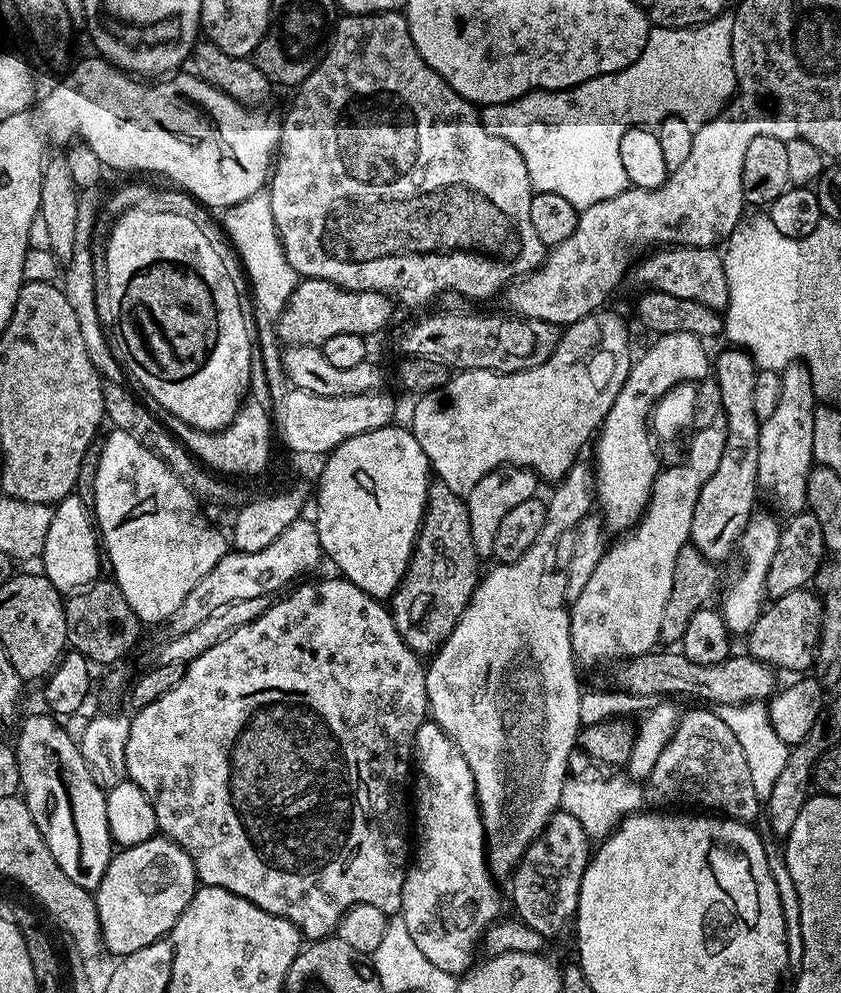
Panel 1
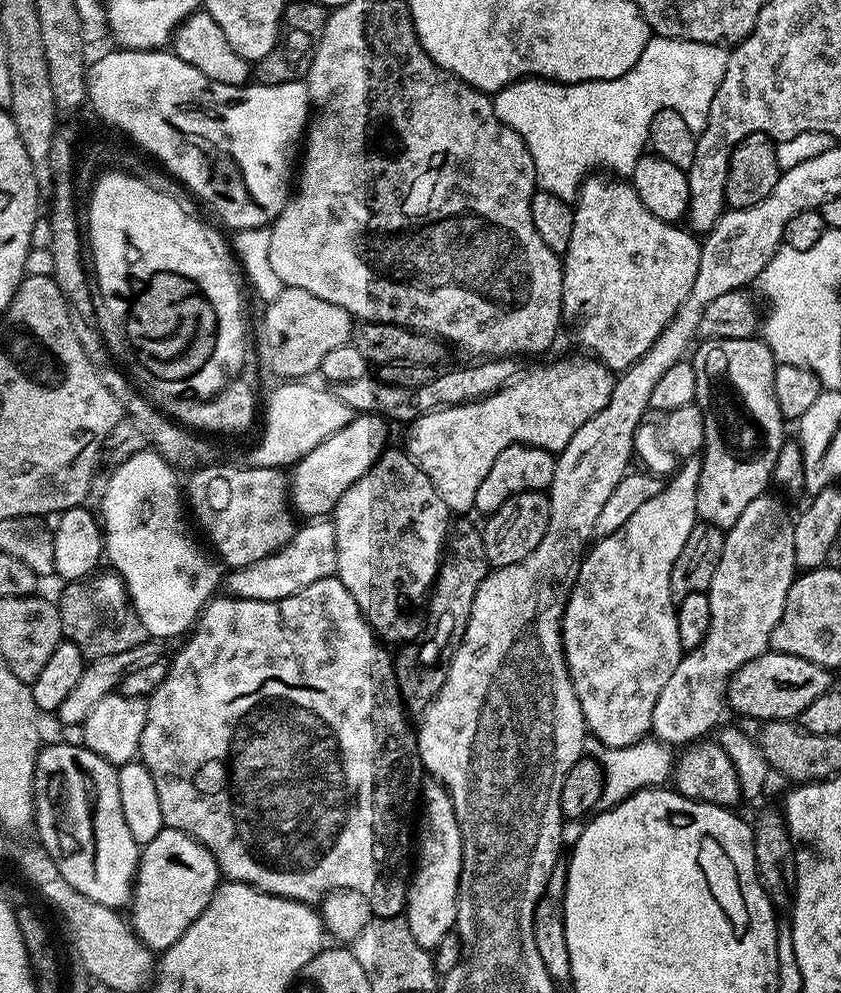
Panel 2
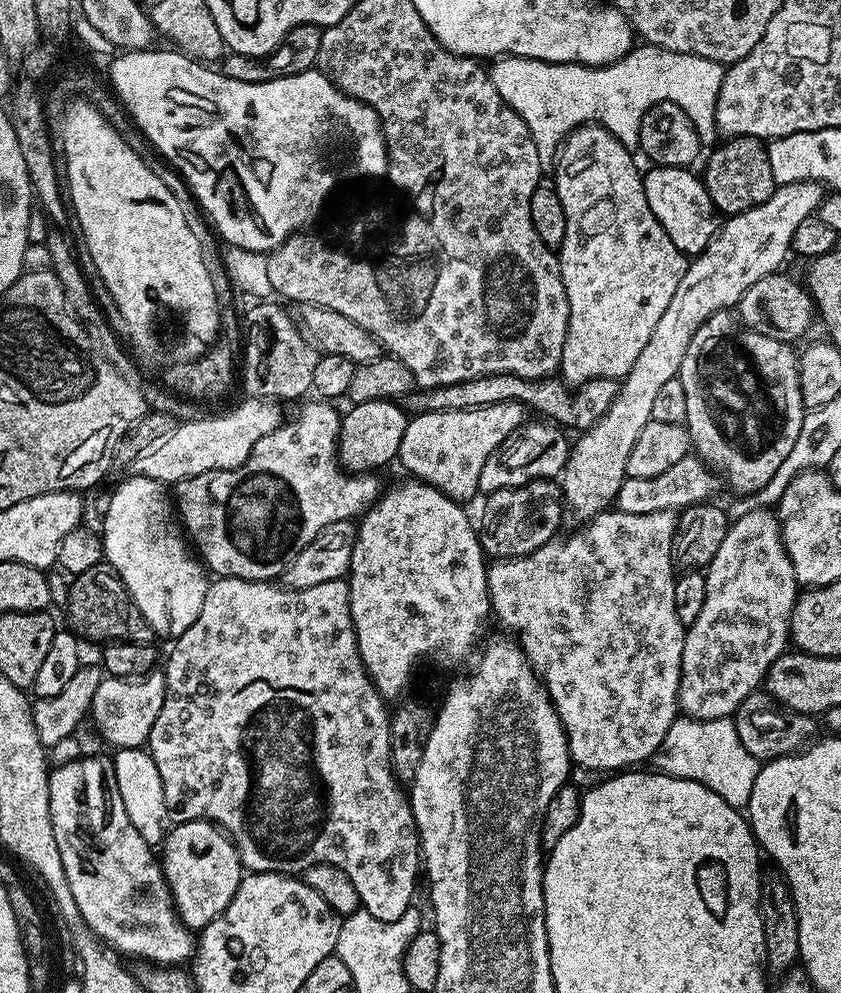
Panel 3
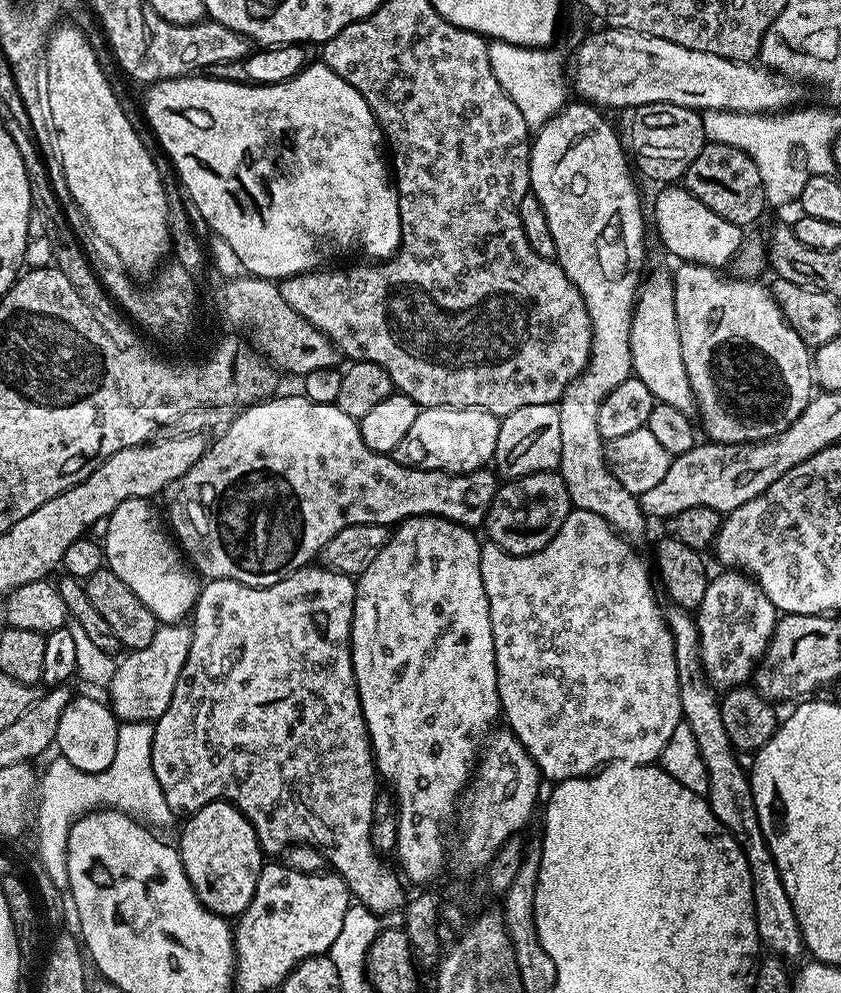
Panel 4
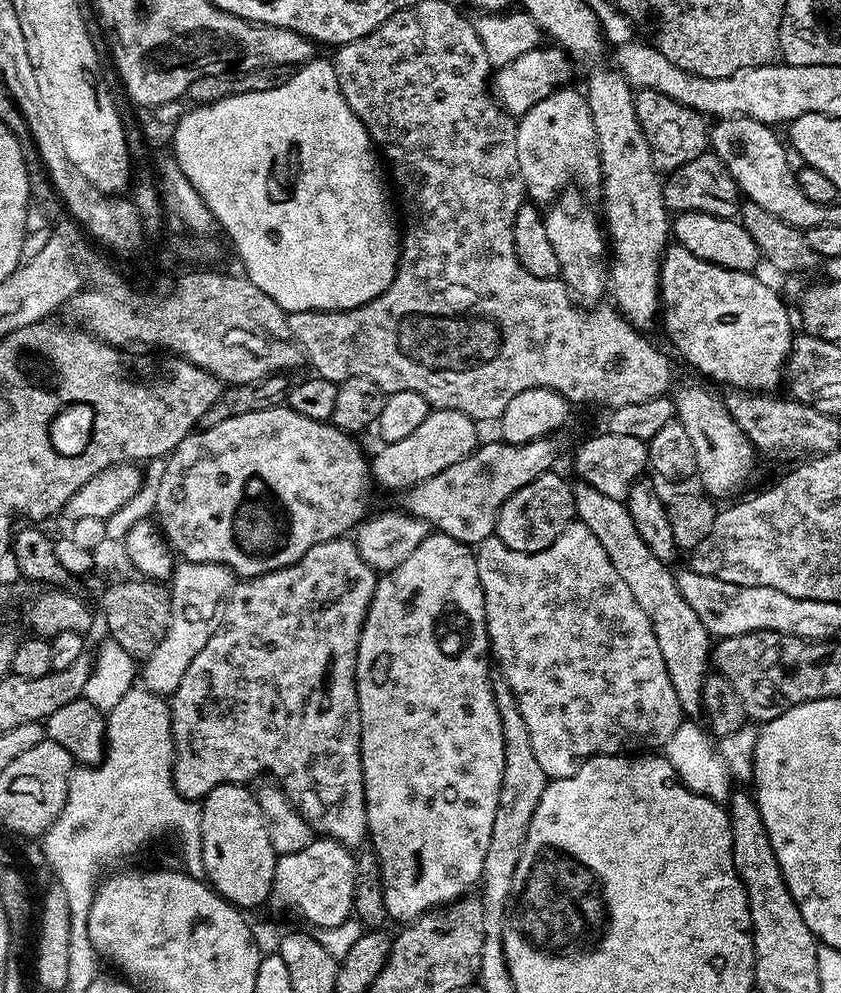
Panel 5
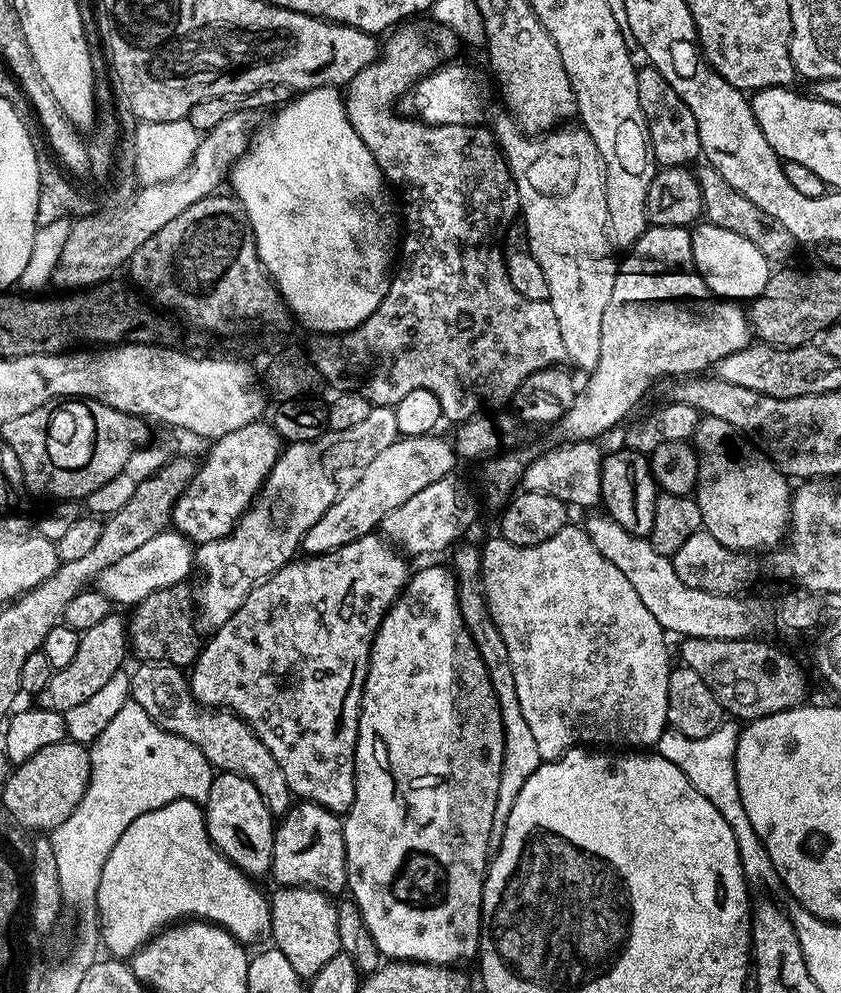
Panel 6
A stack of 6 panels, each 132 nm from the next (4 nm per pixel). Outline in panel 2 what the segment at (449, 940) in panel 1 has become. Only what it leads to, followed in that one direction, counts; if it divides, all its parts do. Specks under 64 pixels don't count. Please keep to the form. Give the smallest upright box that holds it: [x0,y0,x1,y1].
[406,782,462,950]

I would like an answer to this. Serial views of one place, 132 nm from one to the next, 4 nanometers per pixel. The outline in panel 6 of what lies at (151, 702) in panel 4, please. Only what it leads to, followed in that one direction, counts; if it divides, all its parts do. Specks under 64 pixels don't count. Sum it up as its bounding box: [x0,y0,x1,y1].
[194,406,400,634]

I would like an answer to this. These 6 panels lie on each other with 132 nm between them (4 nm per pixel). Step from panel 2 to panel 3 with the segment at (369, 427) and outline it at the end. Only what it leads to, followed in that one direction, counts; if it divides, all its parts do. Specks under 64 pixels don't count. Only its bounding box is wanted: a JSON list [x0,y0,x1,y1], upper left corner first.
[338,400,410,474]

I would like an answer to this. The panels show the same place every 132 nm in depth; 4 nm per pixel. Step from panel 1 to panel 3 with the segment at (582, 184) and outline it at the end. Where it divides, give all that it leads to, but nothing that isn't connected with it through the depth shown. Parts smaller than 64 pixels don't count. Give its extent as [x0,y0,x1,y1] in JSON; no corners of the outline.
[490,42,726,165]

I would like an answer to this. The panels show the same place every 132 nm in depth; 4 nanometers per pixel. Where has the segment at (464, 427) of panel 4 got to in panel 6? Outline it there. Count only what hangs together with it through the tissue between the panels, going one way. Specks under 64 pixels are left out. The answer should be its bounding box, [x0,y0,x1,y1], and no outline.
[303,434,458,556]

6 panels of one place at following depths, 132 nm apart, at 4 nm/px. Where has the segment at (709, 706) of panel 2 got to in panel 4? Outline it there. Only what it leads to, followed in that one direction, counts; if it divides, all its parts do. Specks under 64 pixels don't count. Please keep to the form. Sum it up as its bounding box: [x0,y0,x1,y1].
[694,570,778,690]

